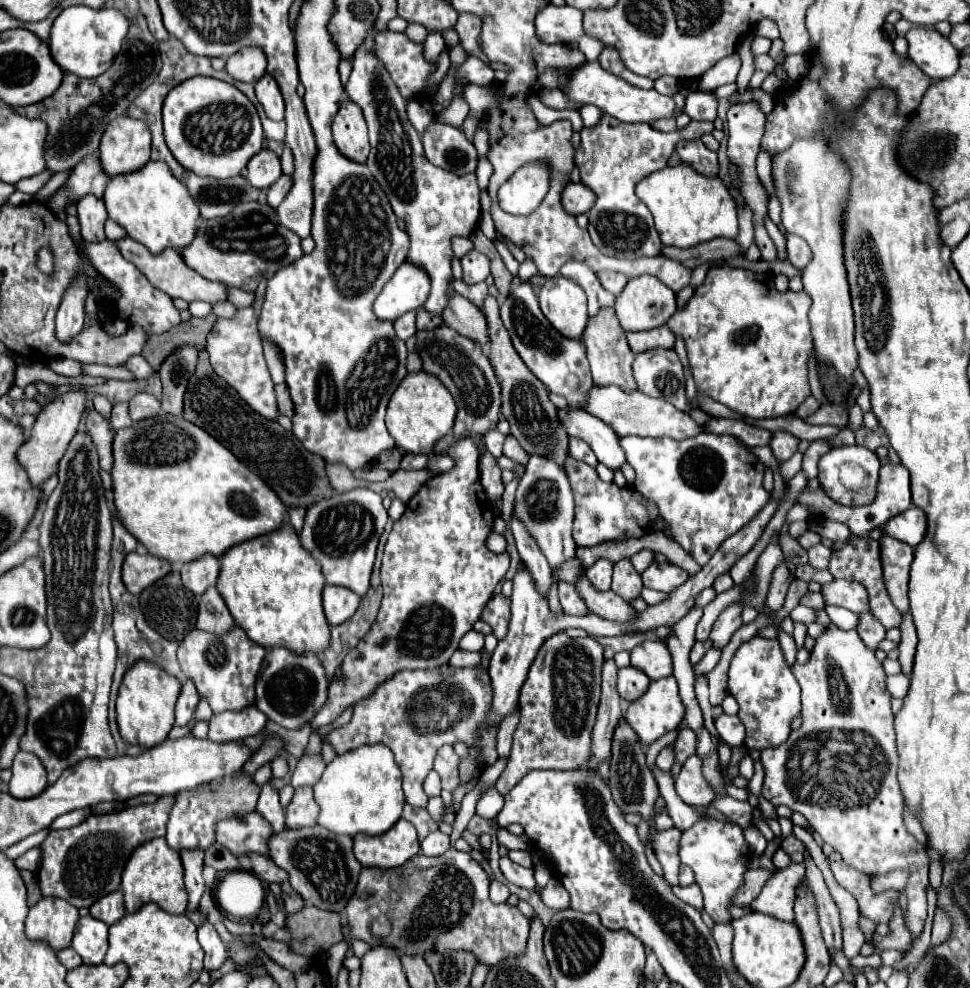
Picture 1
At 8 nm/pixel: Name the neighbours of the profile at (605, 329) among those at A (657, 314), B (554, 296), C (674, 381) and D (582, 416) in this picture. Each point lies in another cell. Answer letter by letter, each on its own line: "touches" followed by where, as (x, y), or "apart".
A: touches (619, 320)
B: touches (585, 328)
C: touches (632, 373)
D: apart

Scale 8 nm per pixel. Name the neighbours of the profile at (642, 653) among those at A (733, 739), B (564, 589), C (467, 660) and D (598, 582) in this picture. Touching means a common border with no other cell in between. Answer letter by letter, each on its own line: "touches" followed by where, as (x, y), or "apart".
A: apart
B: apart
C: apart
D: apart

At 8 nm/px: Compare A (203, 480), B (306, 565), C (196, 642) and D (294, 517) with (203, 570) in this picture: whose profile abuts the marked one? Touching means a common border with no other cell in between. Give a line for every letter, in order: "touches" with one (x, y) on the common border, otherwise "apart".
A: touches (199, 558)
B: touches (219, 572)
C: apart
D: apart

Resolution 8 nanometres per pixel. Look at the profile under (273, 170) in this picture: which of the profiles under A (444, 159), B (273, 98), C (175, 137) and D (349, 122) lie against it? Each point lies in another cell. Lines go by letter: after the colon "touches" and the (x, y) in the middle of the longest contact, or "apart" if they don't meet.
A: apart
B: apart
C: touches (253, 154)
D: apart

